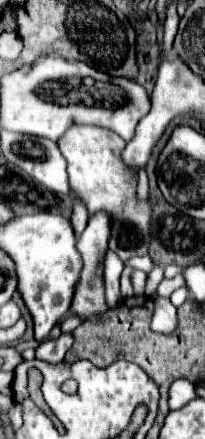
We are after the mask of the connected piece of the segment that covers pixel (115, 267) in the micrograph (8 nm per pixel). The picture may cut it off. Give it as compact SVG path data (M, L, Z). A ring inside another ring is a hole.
M108 251L108 257L106 257L106 277L110 275L110 281L106 279L106 285L112 285L112 291L116 291L116 297L118 297L118 281L120 281L122 267L124 267L124 263L112 251ZM114 277L116 277L116 281L114 281Z

